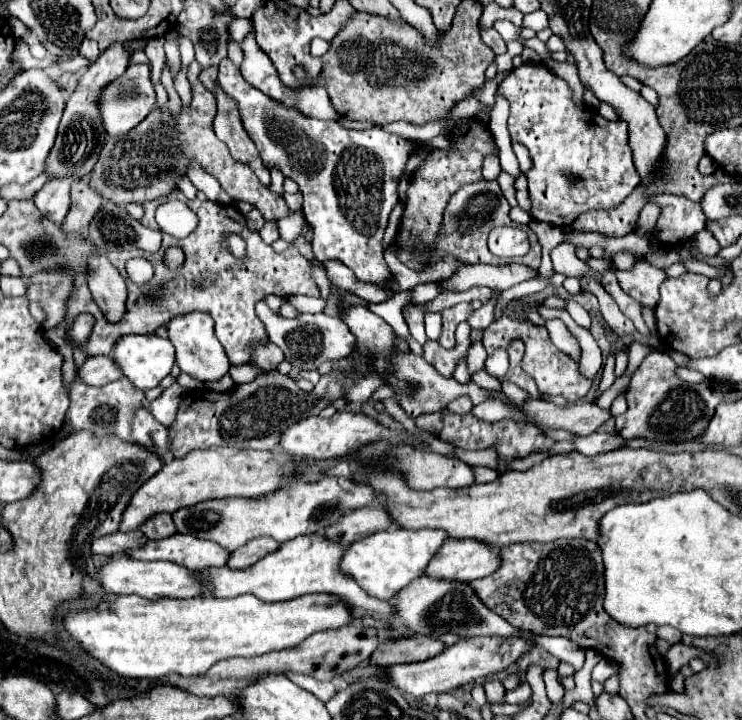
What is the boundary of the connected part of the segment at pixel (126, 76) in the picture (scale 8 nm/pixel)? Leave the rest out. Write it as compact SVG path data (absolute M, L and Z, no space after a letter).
M129 65L127 71L111 81L107 87L101 89L101 97L99 97L99 115L103 119L103 127L107 135L123 135L129 129L133 129L135 125L139 125L139 121L143 121L143 117L147 117L147 113L153 109L155 105L155 91L153 91L153 83L149 79L149 65Z

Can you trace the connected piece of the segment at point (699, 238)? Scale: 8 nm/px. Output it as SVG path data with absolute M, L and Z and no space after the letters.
M709 229L699 231L699 233L695 235L695 239L693 239L693 245L695 245L695 249L704 256L715 256L721 248L717 239L711 235Z

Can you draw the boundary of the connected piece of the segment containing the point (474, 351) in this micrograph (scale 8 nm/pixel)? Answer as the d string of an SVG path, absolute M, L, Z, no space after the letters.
M475 341L471 347L469 347L469 353L467 353L467 369L469 369L469 375L477 373L479 369L483 369L485 365L485 359L487 359L487 351L485 347L481 345L481 341Z

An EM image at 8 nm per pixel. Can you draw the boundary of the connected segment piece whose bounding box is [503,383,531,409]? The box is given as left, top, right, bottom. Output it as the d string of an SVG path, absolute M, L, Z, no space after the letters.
M503 383L503 393L507 395L507 399L515 405L515 407L523 407L531 397L529 397L529 393L523 391L523 389L519 389L517 385L511 385L511 383Z

